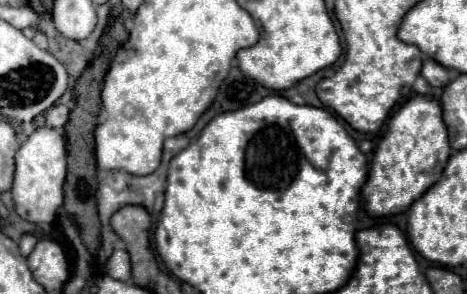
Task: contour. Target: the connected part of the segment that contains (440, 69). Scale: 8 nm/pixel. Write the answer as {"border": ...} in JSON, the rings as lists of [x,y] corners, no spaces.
{"border":[[[426,58],[424,60],[424,66],[422,66],[422,76],[426,78],[426,82],[434,88],[444,88],[448,82],[450,82],[450,76],[448,76],[448,70],[444,66],[440,66],[438,62],[434,62],[432,58]]]}

